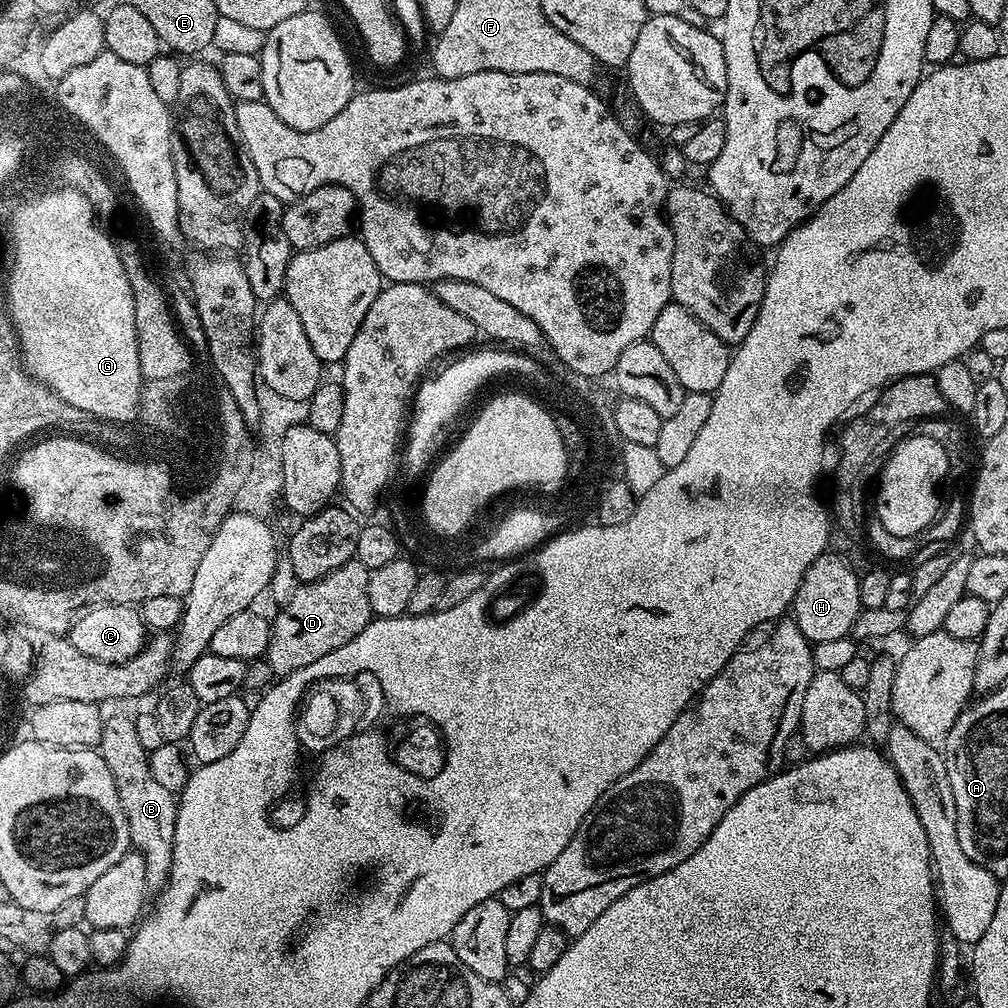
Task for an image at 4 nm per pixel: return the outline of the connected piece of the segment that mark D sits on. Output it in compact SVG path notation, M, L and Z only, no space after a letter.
M352 559L350 562L338 566L338 570L330 570L330 574L326 574L322 578L295 585L297 588L293 590L292 597L288 600L288 609L278 613L276 620L274 616L271 621L272 633L266 659L276 678L289 676L294 670L302 670L302 666L310 666L310 662L315 662L317 658L330 654L330 650L338 650L338 646L346 646L346 642L350 642L350 638L362 634L364 627L374 618L370 598L366 594L368 573L368 568L362 566L362 562Z

